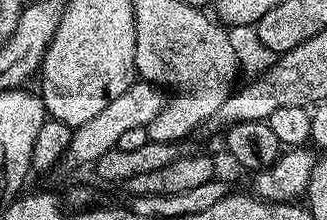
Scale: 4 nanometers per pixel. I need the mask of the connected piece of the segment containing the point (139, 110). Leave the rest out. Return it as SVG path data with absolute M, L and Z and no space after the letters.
M136 80L129 86L127 92L116 96L99 115L92 116L87 123L73 129L72 140L69 141L64 155L64 166L74 170L88 164L95 165L104 153L117 149L122 133L128 132L129 129L146 127L163 111L167 101L167 95L161 87L150 82Z

